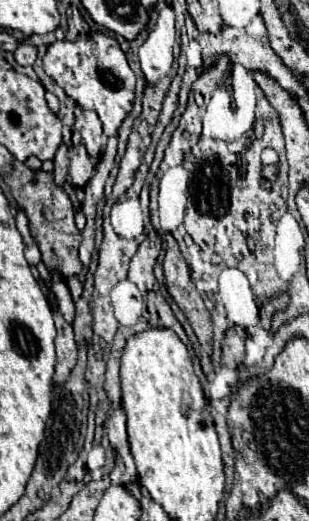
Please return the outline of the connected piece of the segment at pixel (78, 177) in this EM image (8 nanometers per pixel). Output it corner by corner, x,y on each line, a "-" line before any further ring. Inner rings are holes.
79,143
79,145
73,145
71,149
71,165
69,165
69,175
71,175
71,183
75,187
83,187
91,175
93,175
93,161
89,159
85,147

